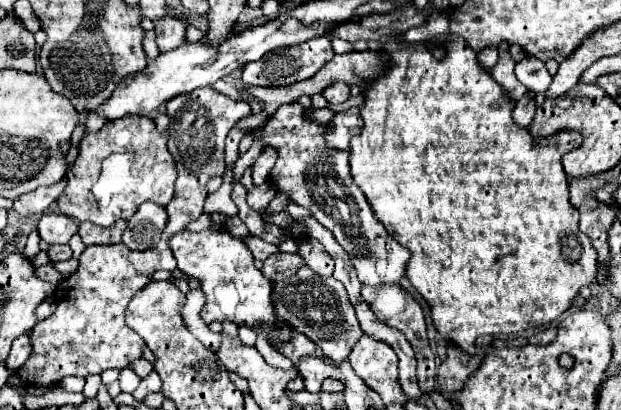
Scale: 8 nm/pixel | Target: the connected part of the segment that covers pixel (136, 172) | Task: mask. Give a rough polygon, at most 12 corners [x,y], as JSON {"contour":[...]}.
{"contour":[[147,116],[83,138],[57,206],[111,226],[167,206],[177,170]]}

